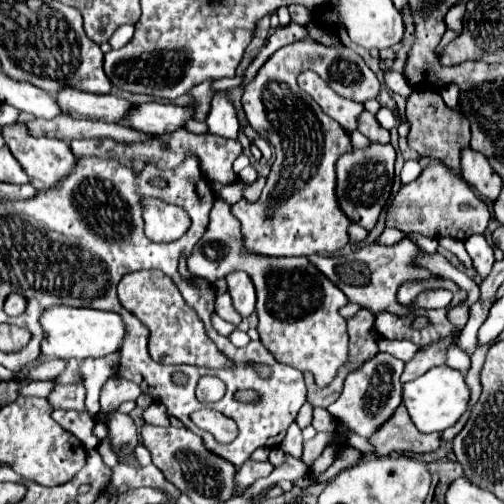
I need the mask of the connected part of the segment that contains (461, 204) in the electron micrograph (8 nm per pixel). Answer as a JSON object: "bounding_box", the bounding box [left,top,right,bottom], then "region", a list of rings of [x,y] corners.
{"bounding_box":[388,163,490,239],"region":[[[432,163],[424,167],[420,179],[404,185],[392,205],[388,207],[388,227],[396,227],[404,233],[420,231],[430,237],[454,237],[466,239],[474,233],[484,233],[488,229],[490,209],[476,191],[452,169],[442,163]]]}

